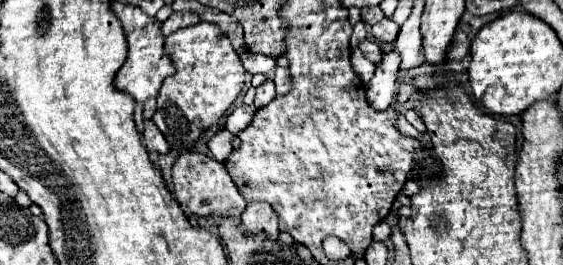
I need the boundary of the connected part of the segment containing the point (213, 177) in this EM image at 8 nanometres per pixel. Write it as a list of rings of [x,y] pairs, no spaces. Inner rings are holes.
[[[201,153],[181,155],[175,161],[171,175],[173,175],[173,195],[189,215],[195,215],[195,217],[209,217],[209,215],[239,217],[247,207],[243,197],[237,193],[237,187],[231,181],[225,165],[221,161],[215,161],[209,155],[201,155]]]

